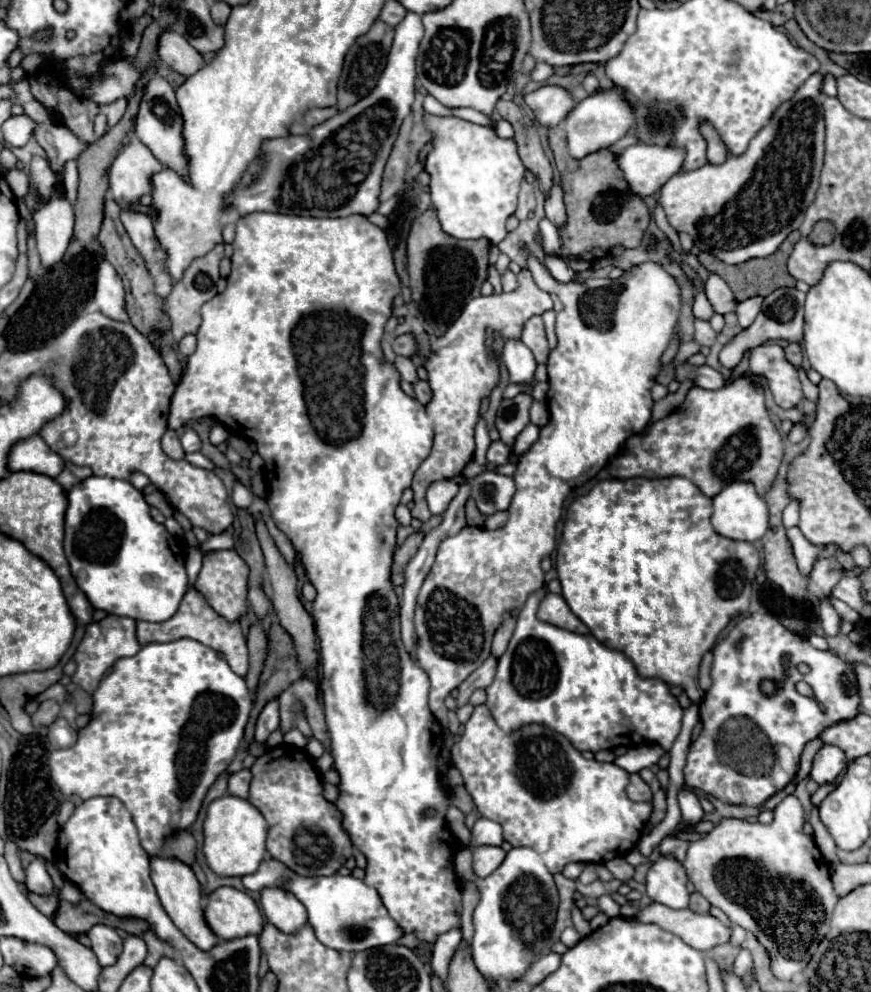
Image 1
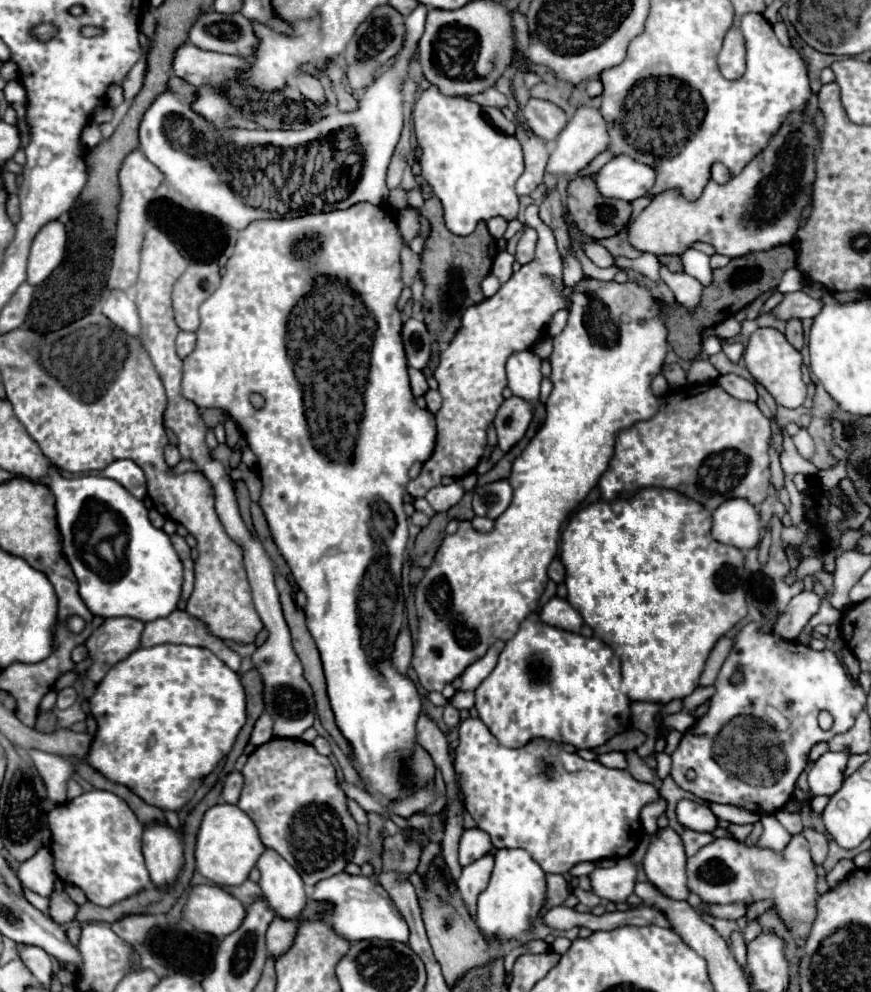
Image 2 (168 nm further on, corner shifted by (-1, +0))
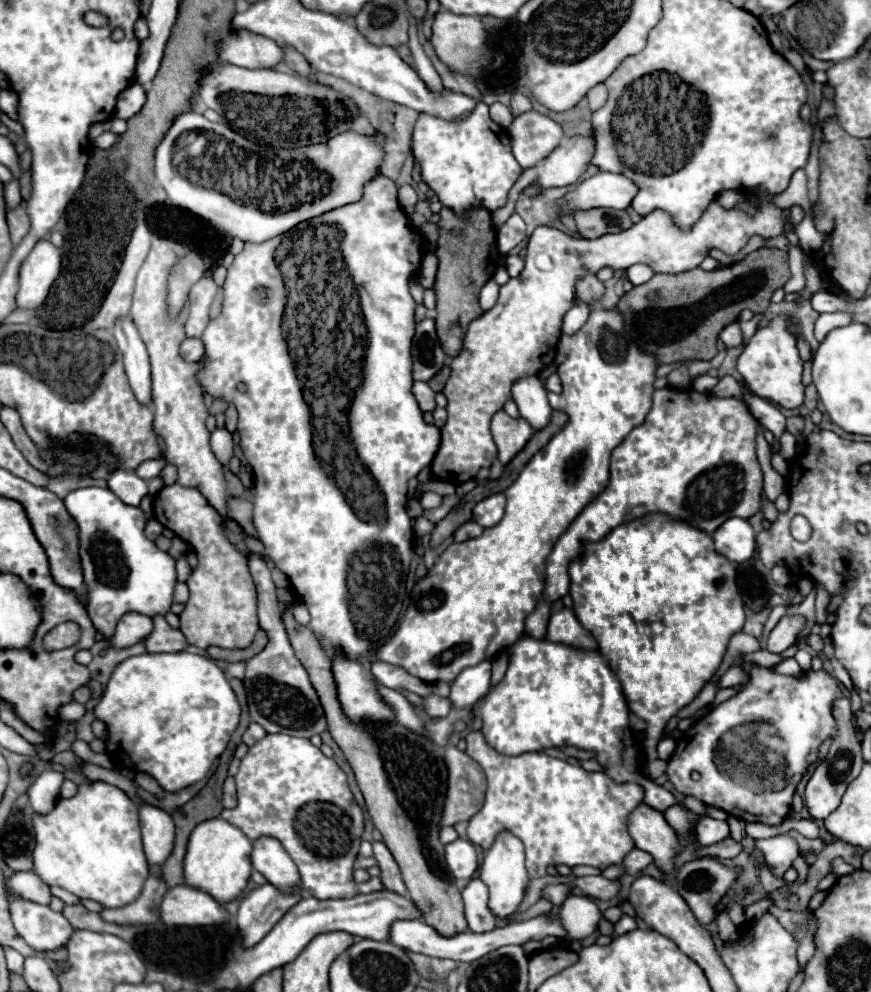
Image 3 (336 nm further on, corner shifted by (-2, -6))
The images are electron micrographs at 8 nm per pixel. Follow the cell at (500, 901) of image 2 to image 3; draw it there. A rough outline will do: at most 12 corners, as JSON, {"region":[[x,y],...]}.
{"region":[[499,834],[479,876],[489,910],[507,920],[523,904],[531,878],[523,842]]}

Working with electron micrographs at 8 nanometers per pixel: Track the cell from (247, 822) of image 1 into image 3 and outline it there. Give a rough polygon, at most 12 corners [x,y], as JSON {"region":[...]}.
{"region":[[221,816],[187,844],[185,882],[217,902],[249,882],[253,842]]}

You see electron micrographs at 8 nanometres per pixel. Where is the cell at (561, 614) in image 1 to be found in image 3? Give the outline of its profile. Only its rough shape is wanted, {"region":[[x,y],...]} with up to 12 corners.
{"region":[[569,608],[551,614],[547,640],[597,648]]}

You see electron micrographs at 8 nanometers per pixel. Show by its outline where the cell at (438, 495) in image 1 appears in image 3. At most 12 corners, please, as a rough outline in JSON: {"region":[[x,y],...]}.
{"region":[[425,492],[421,496],[421,506],[439,508],[443,496],[435,492]]}

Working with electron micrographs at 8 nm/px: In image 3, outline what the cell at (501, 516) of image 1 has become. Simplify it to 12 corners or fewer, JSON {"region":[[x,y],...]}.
{"region":[[477,522],[463,524],[453,536],[455,542],[479,538],[483,526]]}

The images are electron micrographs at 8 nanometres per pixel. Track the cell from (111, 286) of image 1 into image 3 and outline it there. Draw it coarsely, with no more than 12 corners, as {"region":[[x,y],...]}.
{"region":[[135,322],[113,326],[129,384],[141,404],[151,404],[149,354]]}

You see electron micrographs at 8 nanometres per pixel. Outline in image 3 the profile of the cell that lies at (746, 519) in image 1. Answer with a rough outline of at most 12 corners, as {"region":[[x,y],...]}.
{"region":[[729,518],[713,532],[715,550],[733,562],[751,560],[755,530]]}

